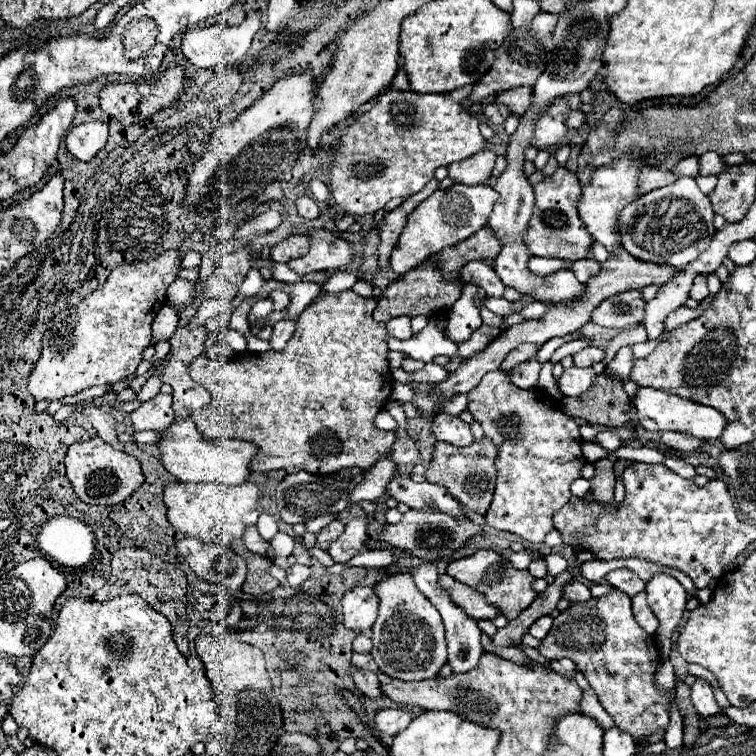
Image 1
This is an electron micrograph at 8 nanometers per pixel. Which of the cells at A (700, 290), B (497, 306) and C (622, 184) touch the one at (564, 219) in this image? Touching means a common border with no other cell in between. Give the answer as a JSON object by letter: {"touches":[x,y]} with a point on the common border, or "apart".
{"A":"apart","B":"apart","C":{"touches":[579,216]}}

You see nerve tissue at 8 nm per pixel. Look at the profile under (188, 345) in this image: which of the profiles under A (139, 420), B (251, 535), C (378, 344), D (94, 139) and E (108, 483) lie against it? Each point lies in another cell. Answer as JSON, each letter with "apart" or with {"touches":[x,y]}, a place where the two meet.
{"A":{"touches":[172,405]},"B":"apart","C":{"touches":[199,385]},"D":"apart","E":"apart"}

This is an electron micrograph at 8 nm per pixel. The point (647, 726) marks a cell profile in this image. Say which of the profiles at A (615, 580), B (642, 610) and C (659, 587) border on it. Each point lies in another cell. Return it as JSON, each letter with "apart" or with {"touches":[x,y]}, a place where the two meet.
{"A":{"touches":[621,590]},"B":{"touches":[637,621]},"C":{"touches":[657,646]}}

